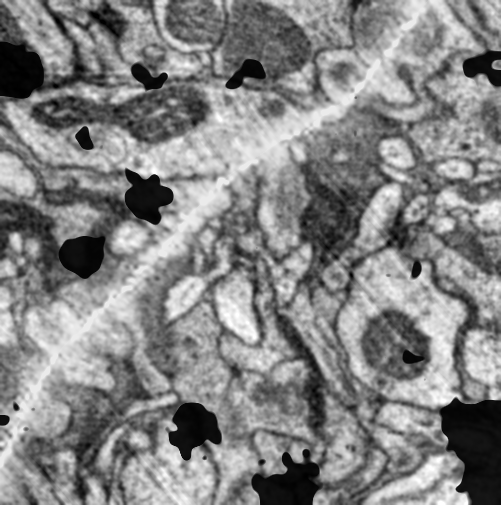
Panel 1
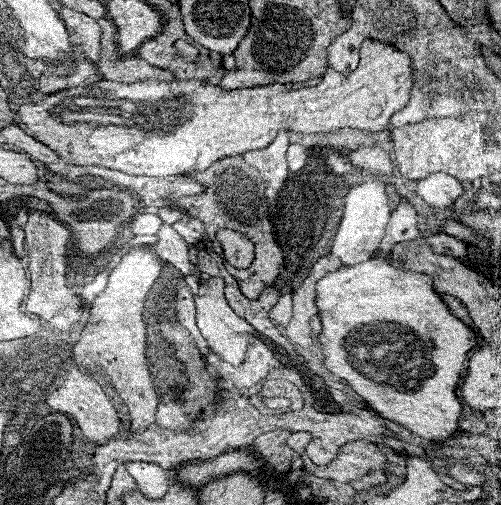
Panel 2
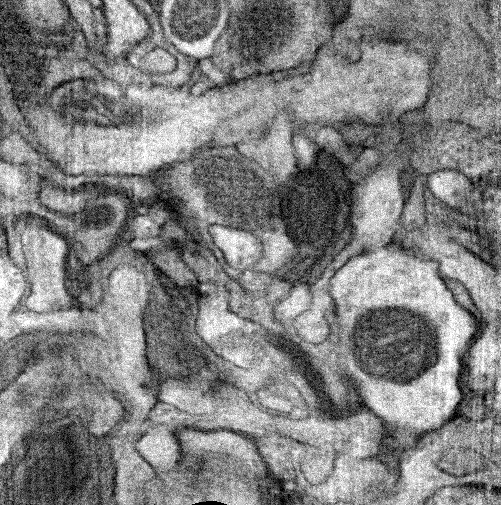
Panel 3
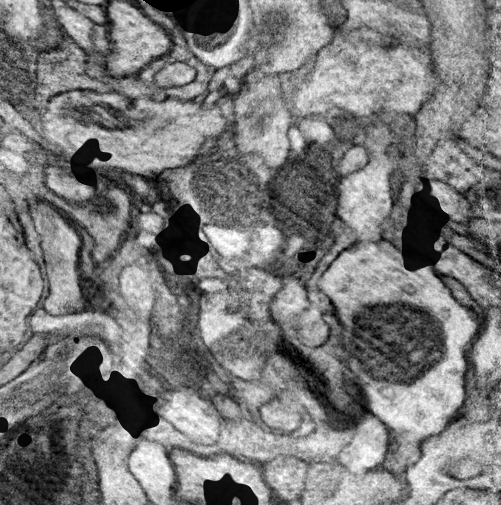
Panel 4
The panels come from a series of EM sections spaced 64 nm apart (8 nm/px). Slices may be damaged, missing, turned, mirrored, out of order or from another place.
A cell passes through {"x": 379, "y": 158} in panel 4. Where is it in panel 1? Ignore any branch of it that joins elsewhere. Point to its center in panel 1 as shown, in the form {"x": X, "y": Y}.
{"x": 377, "y": 228}

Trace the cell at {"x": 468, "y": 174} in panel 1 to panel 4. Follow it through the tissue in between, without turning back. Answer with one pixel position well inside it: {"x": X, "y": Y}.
{"x": 446, "y": 202}

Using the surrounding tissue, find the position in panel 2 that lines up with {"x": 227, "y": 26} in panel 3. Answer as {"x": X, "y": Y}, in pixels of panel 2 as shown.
{"x": 252, "y": 30}

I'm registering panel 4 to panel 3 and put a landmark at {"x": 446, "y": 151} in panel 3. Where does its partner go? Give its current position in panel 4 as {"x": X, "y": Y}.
{"x": 435, "y": 161}

